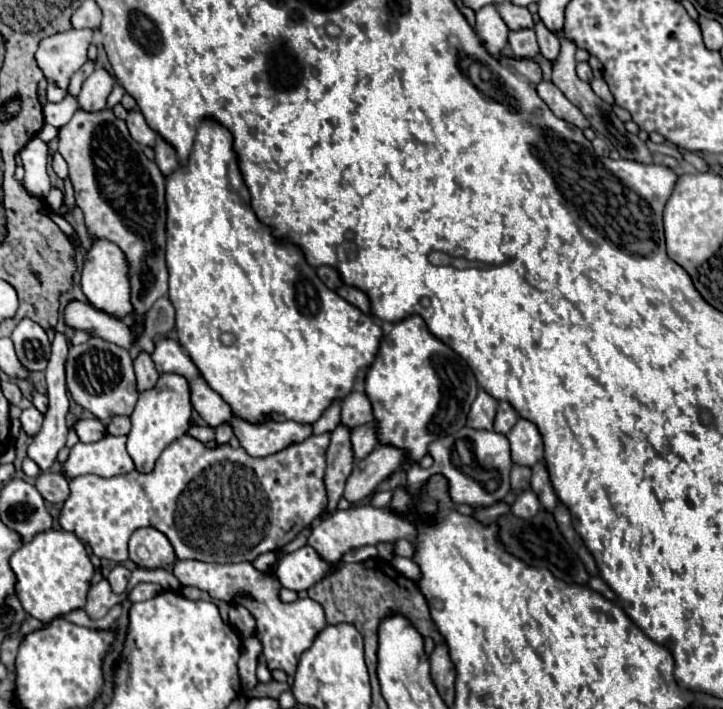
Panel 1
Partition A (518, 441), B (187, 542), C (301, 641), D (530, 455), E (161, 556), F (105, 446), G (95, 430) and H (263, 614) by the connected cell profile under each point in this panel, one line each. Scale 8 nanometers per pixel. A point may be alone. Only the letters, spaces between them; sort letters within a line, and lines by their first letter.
A D
B
C H
E
F
G

